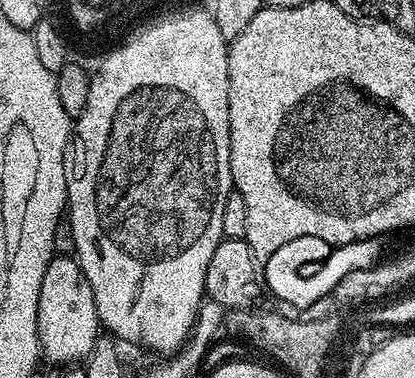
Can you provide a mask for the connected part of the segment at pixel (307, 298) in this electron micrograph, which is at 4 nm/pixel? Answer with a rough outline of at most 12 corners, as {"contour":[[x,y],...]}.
{"contour":[[383,239],[329,251],[317,274],[294,264],[296,244],[264,261],[265,287],[294,310],[311,308],[350,272],[383,257]]}

